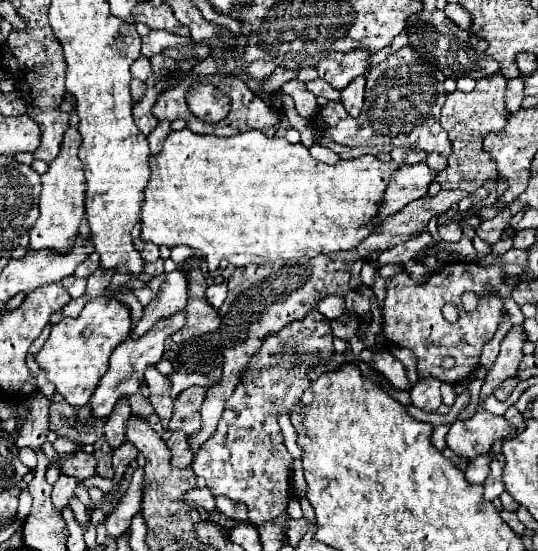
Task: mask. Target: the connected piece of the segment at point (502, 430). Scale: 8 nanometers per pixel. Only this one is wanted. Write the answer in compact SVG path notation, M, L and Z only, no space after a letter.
M477 411L467 421L455 421L447 433L447 447L459 457L473 459L489 453L495 439L515 435L515 427L505 419L489 411Z

